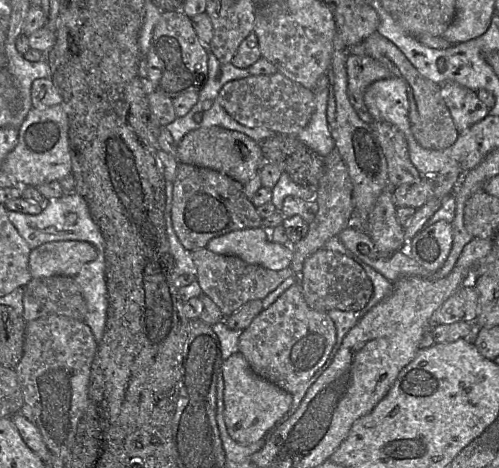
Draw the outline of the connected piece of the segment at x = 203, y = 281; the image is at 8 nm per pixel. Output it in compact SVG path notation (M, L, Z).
M206 247L192 251L192 259L197 268L196 281L202 293L208 296L226 318L251 300L263 300L285 279L294 275L290 267L271 270L249 264L236 256L216 254Z

